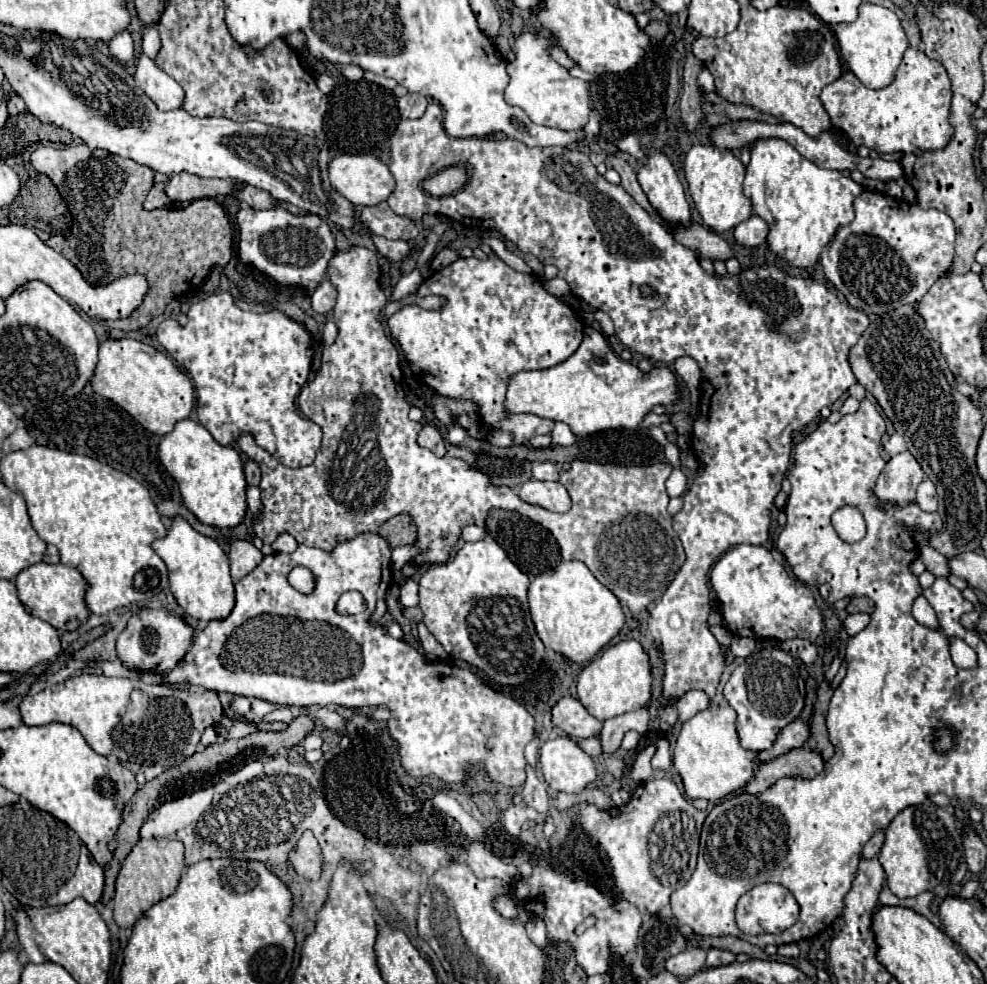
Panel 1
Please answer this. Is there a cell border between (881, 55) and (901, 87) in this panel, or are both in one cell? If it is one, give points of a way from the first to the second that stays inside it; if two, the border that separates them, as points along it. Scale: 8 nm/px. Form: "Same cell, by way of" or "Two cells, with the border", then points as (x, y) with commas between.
Two cells, with the border (845, 70), (851, 71), (869, 89), (884, 89), (894, 81), (898, 66), (901, 64), (905, 51), (909, 47)

